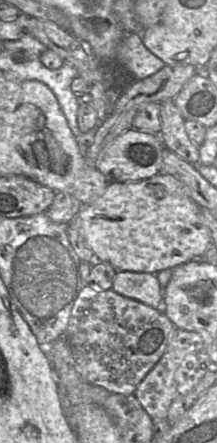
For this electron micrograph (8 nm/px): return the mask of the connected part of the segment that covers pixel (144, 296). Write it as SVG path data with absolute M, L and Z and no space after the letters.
M117 271L112 290L164 313L163 287L155 274Z

